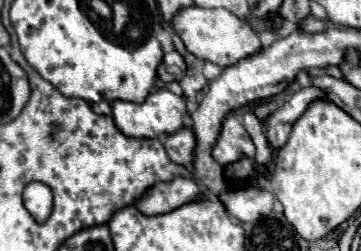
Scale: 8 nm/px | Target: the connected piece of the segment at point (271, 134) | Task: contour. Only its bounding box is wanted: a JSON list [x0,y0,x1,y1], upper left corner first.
[264,87,324,149]

